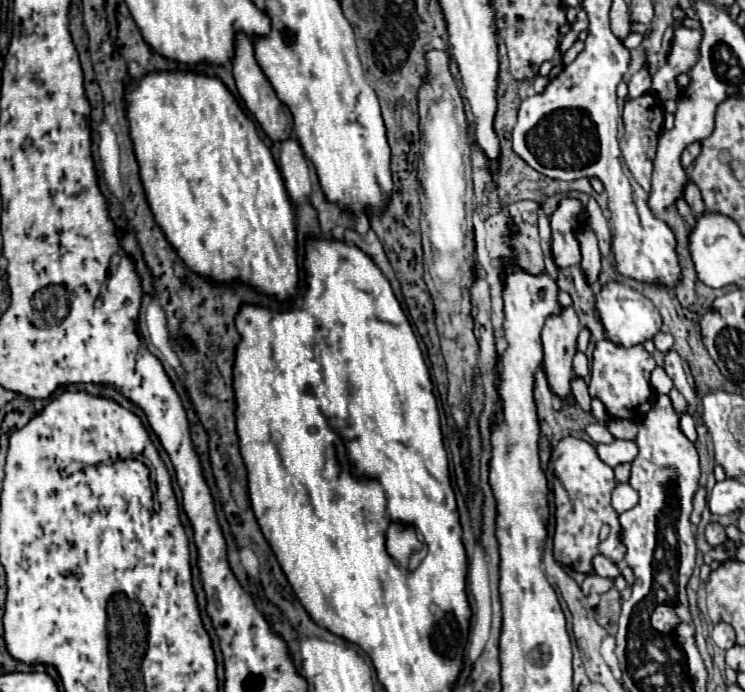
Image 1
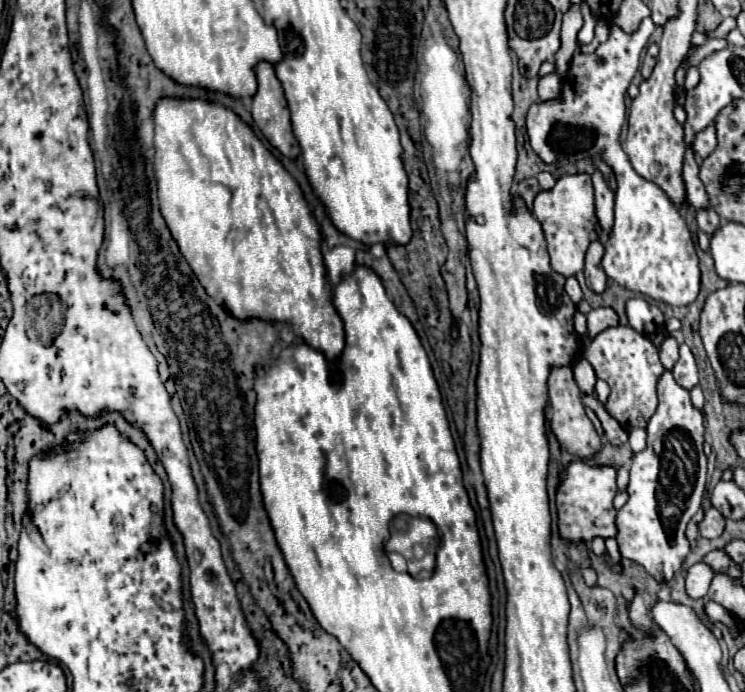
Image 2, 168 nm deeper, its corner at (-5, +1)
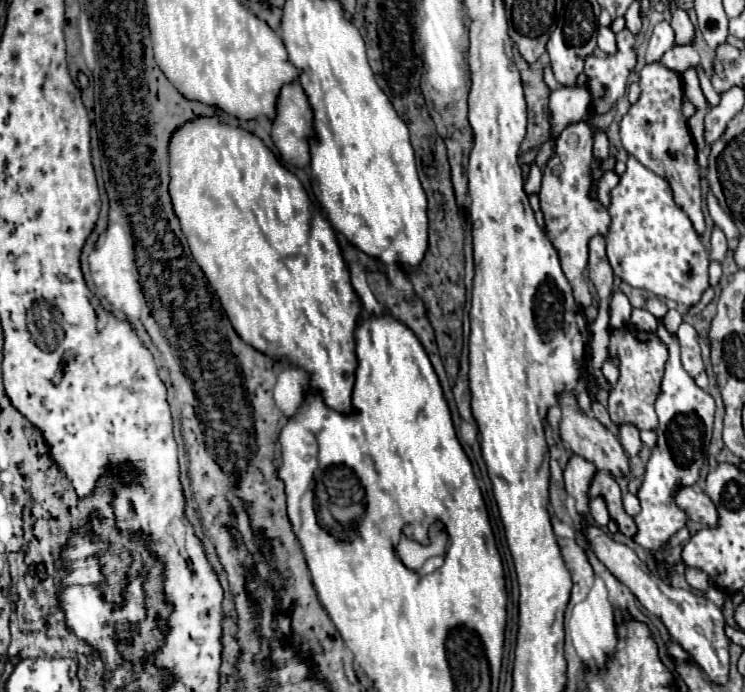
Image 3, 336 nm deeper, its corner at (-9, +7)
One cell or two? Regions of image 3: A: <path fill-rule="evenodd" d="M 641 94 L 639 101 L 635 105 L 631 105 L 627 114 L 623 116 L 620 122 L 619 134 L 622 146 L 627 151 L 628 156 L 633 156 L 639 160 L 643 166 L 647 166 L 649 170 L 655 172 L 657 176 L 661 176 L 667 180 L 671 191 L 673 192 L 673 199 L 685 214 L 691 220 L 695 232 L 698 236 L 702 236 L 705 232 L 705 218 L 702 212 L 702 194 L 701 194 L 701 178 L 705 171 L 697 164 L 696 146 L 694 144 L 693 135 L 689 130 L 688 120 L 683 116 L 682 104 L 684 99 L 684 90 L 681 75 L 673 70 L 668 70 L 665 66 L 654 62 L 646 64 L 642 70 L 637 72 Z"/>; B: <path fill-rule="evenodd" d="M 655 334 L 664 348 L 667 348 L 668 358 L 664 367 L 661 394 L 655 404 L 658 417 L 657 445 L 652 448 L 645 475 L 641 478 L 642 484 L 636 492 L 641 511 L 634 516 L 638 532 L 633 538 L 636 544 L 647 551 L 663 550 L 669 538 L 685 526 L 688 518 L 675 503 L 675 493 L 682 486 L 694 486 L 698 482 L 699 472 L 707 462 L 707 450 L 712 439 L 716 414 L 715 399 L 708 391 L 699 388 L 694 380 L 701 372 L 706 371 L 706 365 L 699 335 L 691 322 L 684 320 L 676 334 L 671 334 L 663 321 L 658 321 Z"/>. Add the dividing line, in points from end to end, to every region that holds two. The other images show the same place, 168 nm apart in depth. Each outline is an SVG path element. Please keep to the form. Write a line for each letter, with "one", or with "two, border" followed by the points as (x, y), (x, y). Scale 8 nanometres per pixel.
A: one
B: two, border (676, 334), (681, 365), (693, 379)

